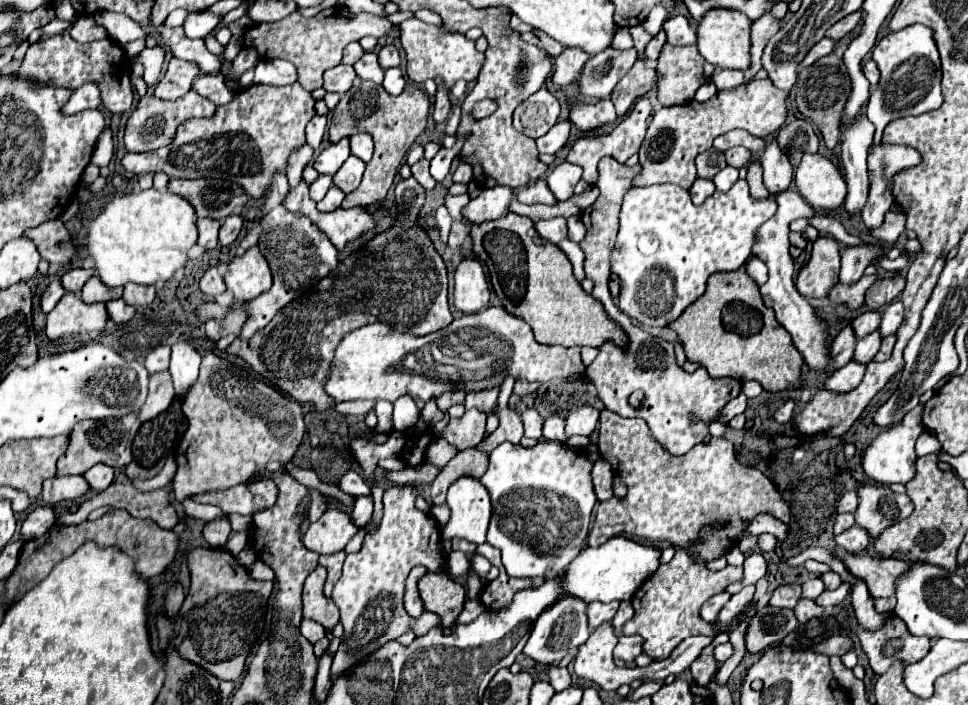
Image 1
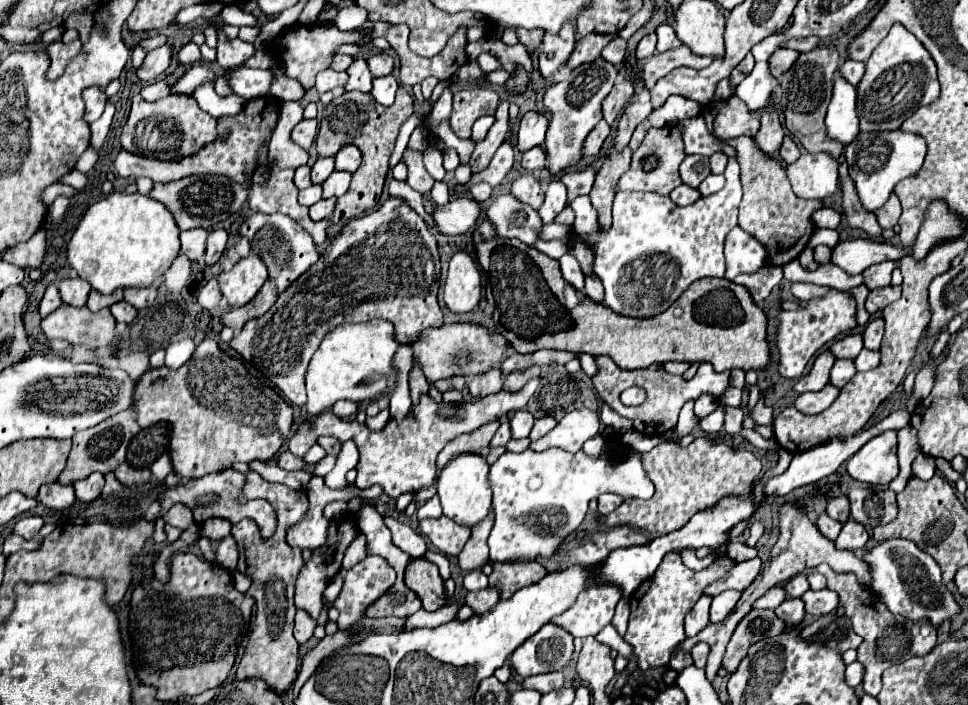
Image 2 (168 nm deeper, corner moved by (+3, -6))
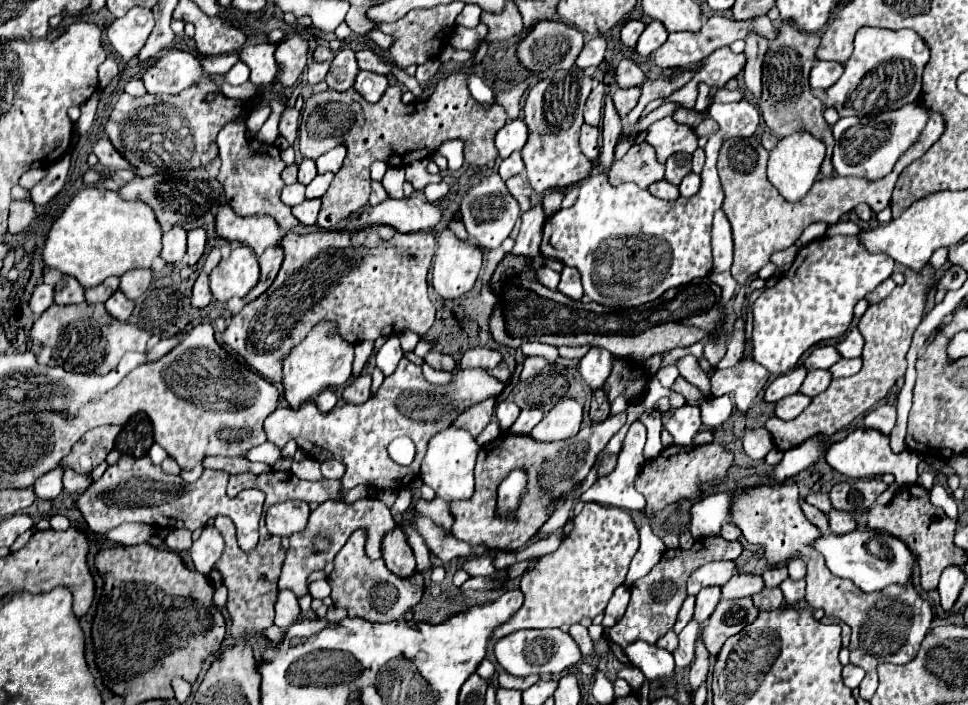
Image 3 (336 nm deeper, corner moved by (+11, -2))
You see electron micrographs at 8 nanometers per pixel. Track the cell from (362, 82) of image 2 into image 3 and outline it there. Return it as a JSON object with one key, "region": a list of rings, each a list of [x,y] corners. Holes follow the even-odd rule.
{"region":[[[347,48],[335,54],[335,60],[331,62],[331,70],[325,82],[329,84],[331,90],[349,90],[355,82],[357,72],[359,72],[359,66],[355,60],[355,52]]]}

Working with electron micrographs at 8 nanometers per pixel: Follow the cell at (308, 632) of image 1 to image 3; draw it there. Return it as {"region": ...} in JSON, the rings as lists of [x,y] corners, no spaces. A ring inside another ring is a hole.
{"region":[[[281,590],[279,592],[279,598],[277,598],[277,604],[275,604],[275,624],[283,630],[287,630],[293,622],[299,620],[299,614],[301,614],[301,608],[299,608],[299,602],[297,602],[297,596],[293,596],[293,592],[287,592],[287,590]]]}

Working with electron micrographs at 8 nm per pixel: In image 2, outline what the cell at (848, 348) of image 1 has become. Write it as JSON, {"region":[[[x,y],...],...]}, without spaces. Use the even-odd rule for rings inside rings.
{"region":[[[829,350],[821,352],[821,354],[817,356],[817,360],[813,362],[811,372],[805,374],[805,376],[793,386],[793,390],[799,392],[799,394],[801,394],[801,392],[817,392],[817,390],[821,390],[821,388],[829,382],[829,370],[831,370],[833,364],[835,364],[833,354],[831,354]]]}

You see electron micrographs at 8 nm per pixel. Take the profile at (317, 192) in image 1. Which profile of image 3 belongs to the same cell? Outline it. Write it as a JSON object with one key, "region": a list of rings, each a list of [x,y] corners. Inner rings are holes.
{"region":[[[295,182],[291,186],[285,186],[283,188],[283,194],[281,194],[281,200],[289,206],[297,206],[305,200],[305,184],[301,182]]]}

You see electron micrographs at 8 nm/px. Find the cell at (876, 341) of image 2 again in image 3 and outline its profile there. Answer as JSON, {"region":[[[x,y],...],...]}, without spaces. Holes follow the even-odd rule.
{"region":[[[855,326],[843,342],[837,344],[837,350],[841,350],[841,356],[843,358],[857,358],[861,356],[861,350],[863,350],[863,336],[859,332],[859,328]]]}

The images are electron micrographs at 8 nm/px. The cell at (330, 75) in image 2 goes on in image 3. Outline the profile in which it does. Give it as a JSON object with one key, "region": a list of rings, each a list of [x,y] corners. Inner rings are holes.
{"region":[[[313,60],[313,62],[309,62],[309,66],[307,66],[307,82],[313,86],[313,84],[325,80],[327,72],[329,72],[329,64],[327,64],[327,62],[315,62],[315,60]]]}

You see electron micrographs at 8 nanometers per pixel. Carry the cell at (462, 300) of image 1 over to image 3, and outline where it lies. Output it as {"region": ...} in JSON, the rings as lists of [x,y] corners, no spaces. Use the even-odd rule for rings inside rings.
{"region":[[[451,230],[439,234],[439,246],[433,256],[431,284],[443,300],[465,296],[481,270],[483,252],[479,246],[459,240]]]}

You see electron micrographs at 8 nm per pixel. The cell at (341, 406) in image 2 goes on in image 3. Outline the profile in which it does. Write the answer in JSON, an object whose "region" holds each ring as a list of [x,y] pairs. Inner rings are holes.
{"region":[[[329,390],[329,392],[321,392],[321,396],[317,396],[315,404],[317,404],[317,408],[319,408],[321,412],[329,412],[329,410],[337,404],[337,396],[335,396],[333,390]]]}

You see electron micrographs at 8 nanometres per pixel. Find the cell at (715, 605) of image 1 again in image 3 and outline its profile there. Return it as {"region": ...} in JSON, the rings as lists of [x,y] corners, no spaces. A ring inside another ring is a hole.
{"region":[[[687,596],[685,604],[681,606],[681,612],[679,612],[679,618],[677,618],[677,624],[675,624],[675,632],[679,634],[691,620],[693,620],[693,610],[695,610],[695,596]]]}

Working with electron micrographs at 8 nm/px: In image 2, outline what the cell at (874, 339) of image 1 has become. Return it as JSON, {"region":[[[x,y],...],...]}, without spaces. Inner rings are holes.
{"region":[[[835,360],[833,368],[831,368],[831,378],[829,382],[835,386],[835,388],[841,388],[847,384],[849,378],[855,376],[855,366],[853,366],[853,360]]]}

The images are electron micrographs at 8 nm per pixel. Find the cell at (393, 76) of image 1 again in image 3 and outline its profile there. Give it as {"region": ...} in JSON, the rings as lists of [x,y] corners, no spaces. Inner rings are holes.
{"region":[[[359,72],[357,74],[357,80],[355,80],[355,90],[367,100],[367,102],[379,102],[379,98],[383,96],[383,92],[387,90],[389,82],[387,82],[387,76],[381,76],[381,74],[373,74],[373,72]]]}

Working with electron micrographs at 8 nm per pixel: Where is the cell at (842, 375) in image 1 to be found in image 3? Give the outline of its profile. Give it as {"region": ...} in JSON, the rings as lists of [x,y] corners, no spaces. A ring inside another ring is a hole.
{"region":[[[797,392],[797,394],[791,394],[791,396],[785,396],[777,402],[775,406],[775,416],[779,416],[781,420],[793,420],[797,418],[807,406],[811,404],[811,398]]]}

